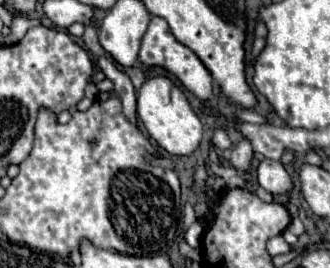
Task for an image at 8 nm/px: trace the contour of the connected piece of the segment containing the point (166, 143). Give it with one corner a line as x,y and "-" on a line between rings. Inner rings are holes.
166,76
150,78
144,82
138,92
138,118
146,126
150,138
154,138
156,144
172,156
190,156
200,146
202,122
192,110
182,90

